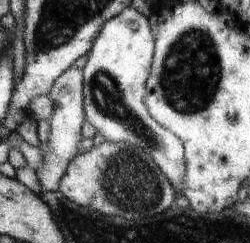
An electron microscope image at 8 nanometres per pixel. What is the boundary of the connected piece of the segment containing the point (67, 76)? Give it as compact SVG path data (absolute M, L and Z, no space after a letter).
M77 67L68 68L58 79L56 79L49 97L52 100L54 111L48 119L50 131L48 131L48 149L43 153L42 167L35 171L42 192L56 192L59 189L60 179L66 173L68 163L76 155L76 149L82 141L82 125L86 121L83 108L83 71Z

